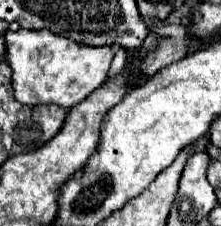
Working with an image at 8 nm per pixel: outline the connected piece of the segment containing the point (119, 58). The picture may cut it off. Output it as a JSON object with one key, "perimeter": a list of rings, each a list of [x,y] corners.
{"perimeter":[[[116,47],[114,49],[116,51],[116,55],[114,55],[114,61],[112,61],[112,69],[110,69],[110,73],[108,73],[108,77],[106,79],[112,79],[112,75],[116,75],[116,73],[120,73],[122,69],[124,69],[124,65],[126,65],[126,55],[128,55],[128,51],[124,49],[120,49],[120,47]]]}

